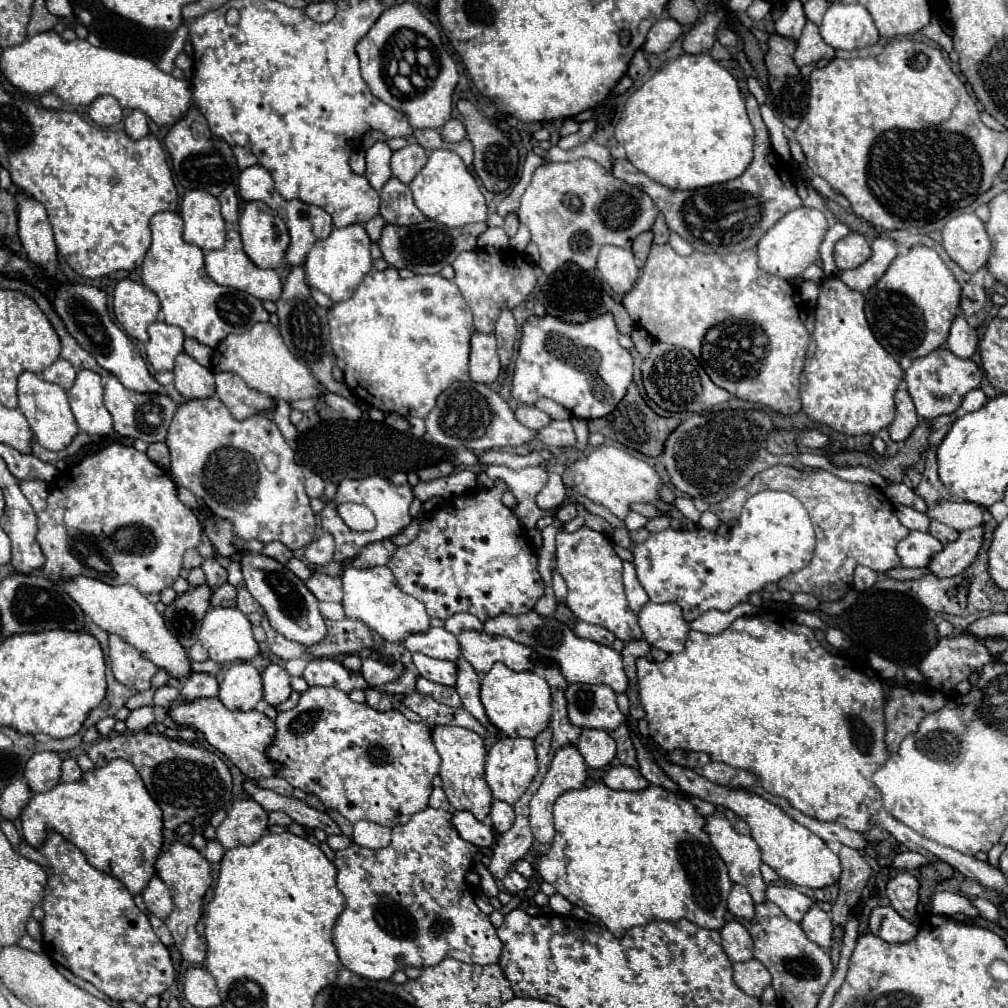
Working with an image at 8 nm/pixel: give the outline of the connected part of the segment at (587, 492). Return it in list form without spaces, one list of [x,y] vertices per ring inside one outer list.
[[[602,444],[592,454],[568,464],[566,472],[562,474],[562,480],[564,484],[572,486],[578,494],[590,498],[596,504],[602,504],[622,520],[626,518],[630,504],[634,502],[640,502],[640,504],[660,502],[660,488],[664,486],[658,472],[650,464],[610,444]]]

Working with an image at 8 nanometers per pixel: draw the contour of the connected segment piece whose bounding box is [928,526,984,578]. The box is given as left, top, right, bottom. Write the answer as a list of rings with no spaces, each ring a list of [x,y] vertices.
[[[982,526],[964,530],[964,532],[960,532],[958,540],[944,546],[944,550],[932,558],[928,568],[932,570],[932,574],[936,574],[940,578],[952,578],[952,576],[964,572],[974,562],[982,542],[984,542]]]

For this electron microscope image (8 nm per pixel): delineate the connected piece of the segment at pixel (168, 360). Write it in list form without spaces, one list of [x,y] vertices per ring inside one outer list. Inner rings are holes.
[[[154,322],[148,328],[150,342],[146,344],[148,362],[154,370],[172,370],[174,358],[184,350],[184,332],[178,326],[170,326],[166,322]]]

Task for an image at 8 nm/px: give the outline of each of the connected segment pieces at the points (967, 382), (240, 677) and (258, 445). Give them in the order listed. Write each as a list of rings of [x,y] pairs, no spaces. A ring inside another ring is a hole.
[[[938,348],[938,350],[930,352],[928,356],[916,358],[912,362],[912,366],[904,372],[904,380],[908,384],[908,392],[910,392],[912,400],[916,404],[916,412],[926,420],[934,420],[936,416],[954,412],[962,404],[964,396],[970,390],[980,386],[982,372],[974,360],[958,358],[948,348]]]
[[[236,662],[220,682],[220,702],[228,710],[254,710],[262,700],[262,676],[250,662]]]
[[[216,398],[186,400],[178,406],[166,438],[172,456],[172,478],[178,486],[202,496],[200,500],[216,518],[232,522],[234,536],[260,540],[262,544],[278,540],[290,550],[308,546],[314,538],[316,516],[304,492],[304,474],[296,462],[296,450],[284,440],[274,420],[260,414],[234,420],[230,410]],[[266,452],[278,454],[280,468],[276,472],[268,472],[262,464]]]

